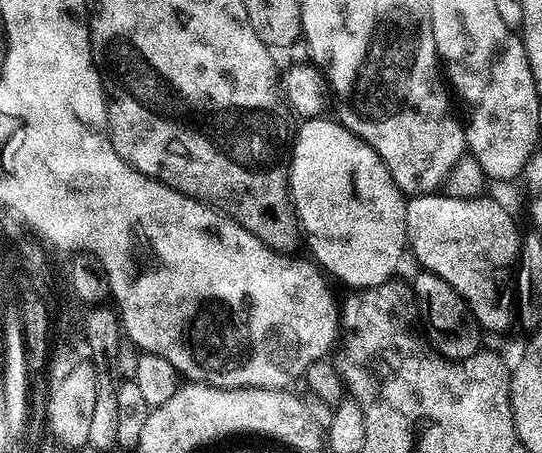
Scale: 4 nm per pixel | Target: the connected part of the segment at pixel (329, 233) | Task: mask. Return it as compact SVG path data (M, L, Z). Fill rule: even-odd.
M322 116L304 119L300 125L298 130L296 127L291 142L289 196L293 199L293 208L307 246L309 242L308 253L326 275L334 274L339 281L353 286L349 288L381 286L396 275L393 273L401 257L407 254L406 195L402 194L395 180L391 180L391 172L387 172L380 156L340 122Z

